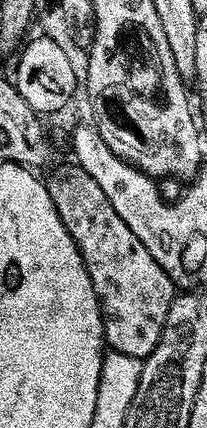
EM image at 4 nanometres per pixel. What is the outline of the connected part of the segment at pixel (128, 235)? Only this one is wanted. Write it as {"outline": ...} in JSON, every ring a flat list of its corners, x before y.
{"outline":[[63,168,52,180,48,179,46,185,53,198,53,206,57,206,61,222,65,222,65,230,69,230,73,242,77,242,85,266,93,278,99,306,103,309,106,347,113,352,129,354,129,358,147,360,161,342,169,310,177,295,174,282,169,274,165,274,165,270,161,270,161,266,157,266,157,258,153,258,153,254,145,250,141,238,137,238,137,234,133,234,133,230,129,230,129,226,121,220,121,214,117,214,113,202,109,202,105,190,101,190,101,186,97,184,97,178,90,176,84,168]]}

